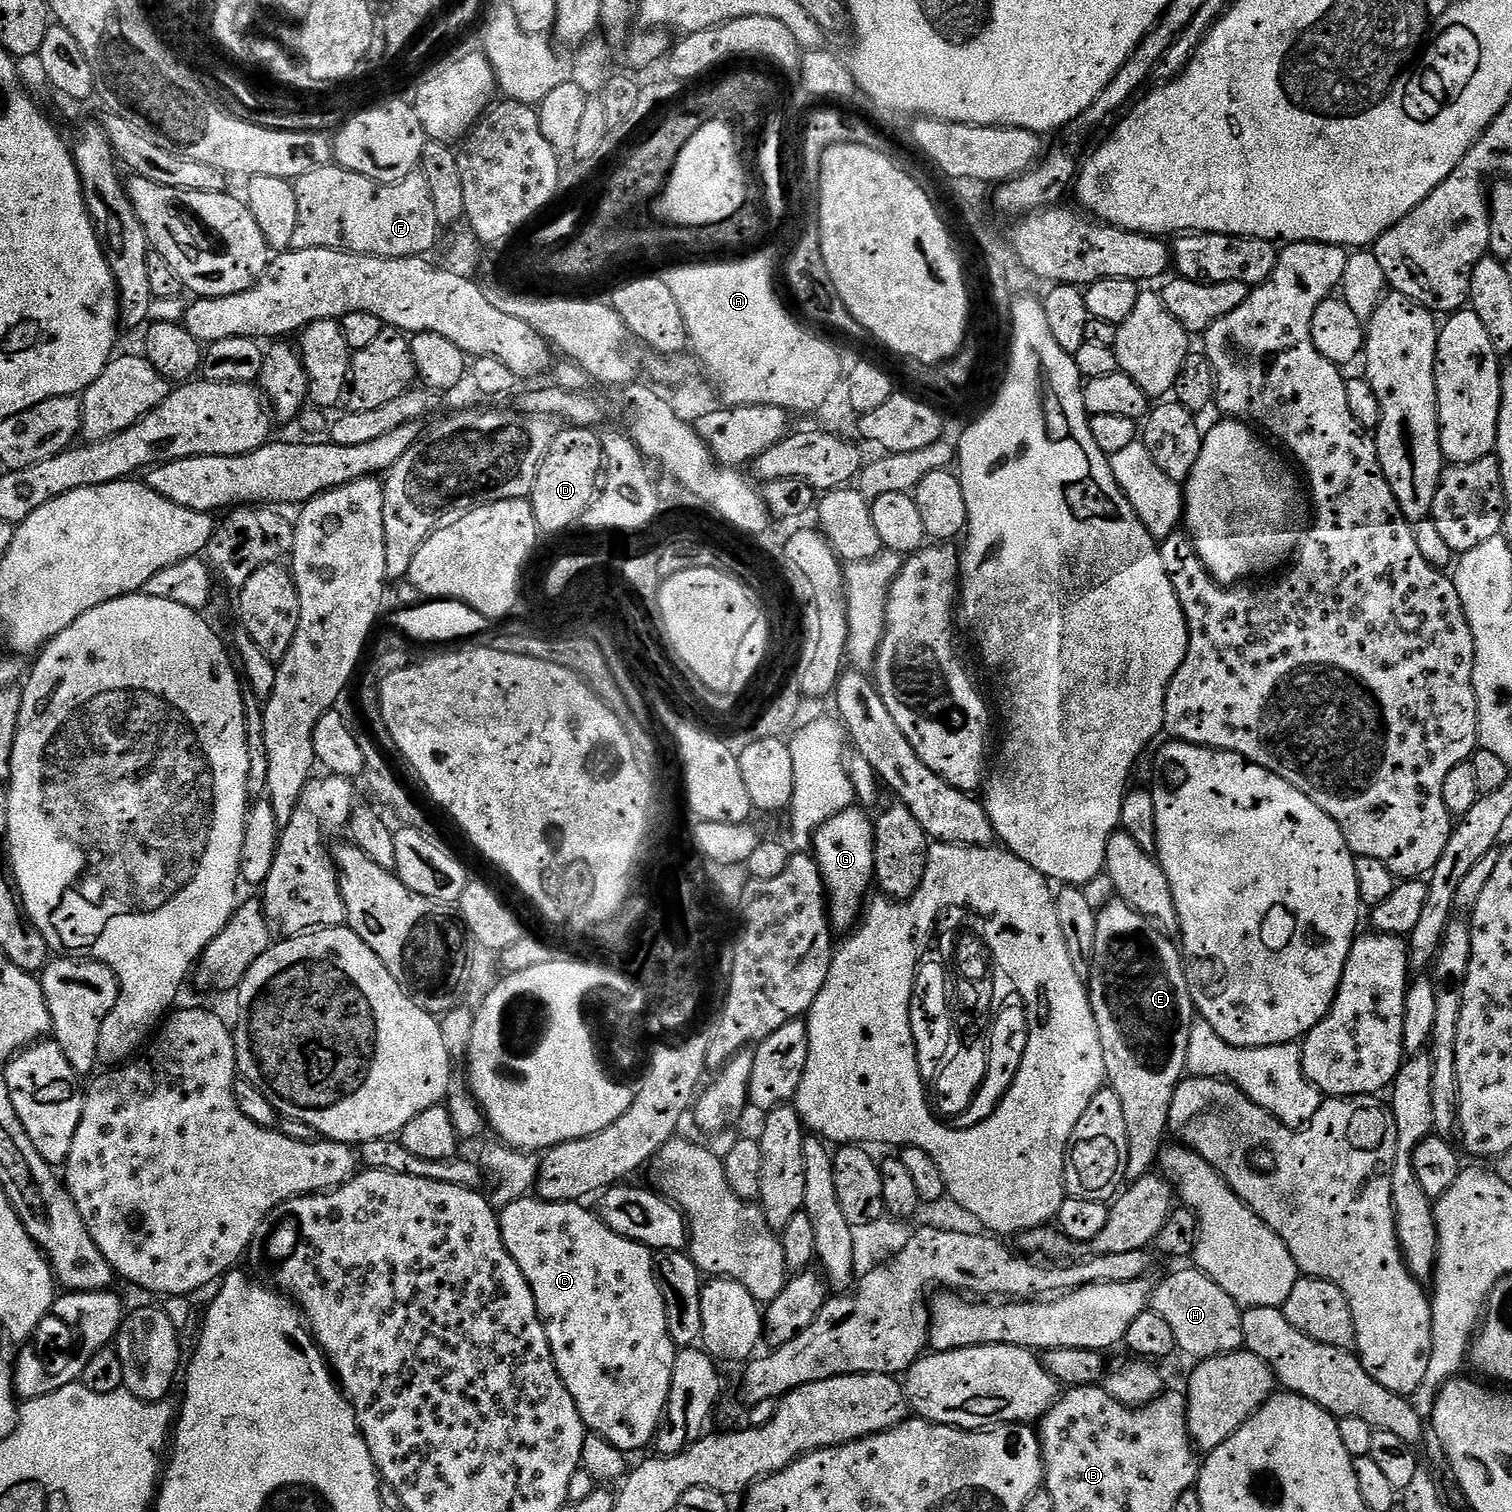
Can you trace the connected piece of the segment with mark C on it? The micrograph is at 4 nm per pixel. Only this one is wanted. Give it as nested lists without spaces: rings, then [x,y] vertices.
[[[539,1198],[515,1200],[513,1204],[507,1204],[499,1213],[500,1233],[510,1258],[514,1258],[514,1262],[518,1262],[518,1270],[522,1270],[522,1274],[534,1294],[536,1309],[540,1315],[540,1321],[544,1324],[546,1338],[550,1342],[552,1361],[556,1364],[556,1369],[566,1390],[570,1390],[570,1398],[574,1398],[574,1406],[582,1418],[585,1429],[593,1436],[606,1438],[606,1442],[618,1446],[618,1450],[622,1450],[626,1454],[633,1454],[632,1452],[646,1447],[647,1444],[649,1447],[655,1441],[656,1433],[660,1431],[660,1425],[668,1410],[670,1382],[674,1378],[674,1362],[678,1349],[676,1343],[670,1338],[666,1326],[666,1306],[662,1302],[660,1282],[656,1278],[653,1249],[642,1246],[630,1238],[622,1238],[622,1234],[614,1234],[614,1230],[610,1230],[610,1226],[606,1226],[593,1209],[591,1212],[590,1209],[583,1208],[584,1206],[580,1202],[550,1204],[547,1200]]]

